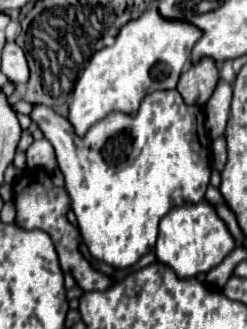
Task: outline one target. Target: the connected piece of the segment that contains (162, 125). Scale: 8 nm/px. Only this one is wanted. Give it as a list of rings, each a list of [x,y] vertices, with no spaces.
[[[178,89],[146,95],[136,115],[108,115],[102,123],[90,127],[82,139],[74,135],[66,117],[60,117],[46,105],[36,105],[30,117],[54,145],[58,167],[66,179],[66,191],[72,199],[72,211],[76,213],[78,227],[90,255],[112,267],[132,267],[144,253],[152,251],[160,219],[172,207],[202,201],[210,185],[210,139],[204,127],[204,109],[198,105],[186,105]]]

